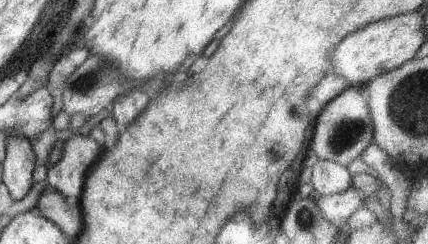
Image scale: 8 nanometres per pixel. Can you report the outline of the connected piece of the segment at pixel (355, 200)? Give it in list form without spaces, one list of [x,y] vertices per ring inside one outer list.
[[[351,185],[343,192],[320,197],[317,206],[335,226],[344,227],[346,220],[356,210],[365,206],[365,198],[362,190],[357,190]]]

